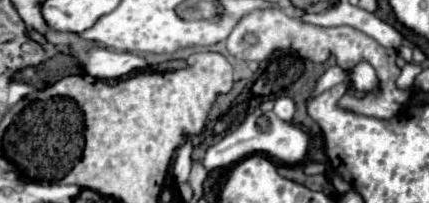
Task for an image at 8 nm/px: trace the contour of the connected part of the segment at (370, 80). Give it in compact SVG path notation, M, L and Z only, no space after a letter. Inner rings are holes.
M359 62L349 72L349 78L351 78L353 88L357 92L369 92L369 90L373 90L377 86L377 76L375 76L373 66L369 66L369 62Z

